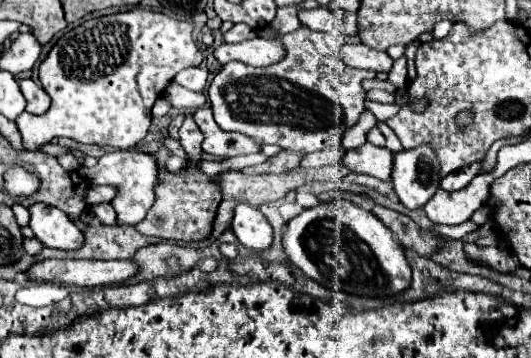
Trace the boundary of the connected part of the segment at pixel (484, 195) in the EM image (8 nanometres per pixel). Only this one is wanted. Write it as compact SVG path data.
M497 171L487 175L477 175L465 189L455 193L447 193L439 189L423 209L433 223L459 225L471 219L471 215L487 203L489 185L495 179L497 179Z

